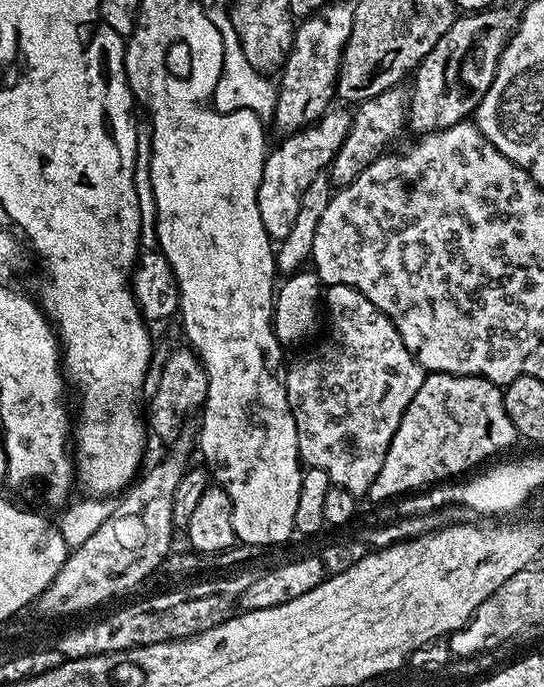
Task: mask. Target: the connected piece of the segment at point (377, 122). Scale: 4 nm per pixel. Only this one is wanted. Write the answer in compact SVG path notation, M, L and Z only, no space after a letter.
M397 86L372 99L363 100L355 107L346 140L342 142L338 154L328 167L329 183L333 187L344 187L354 182L354 179L358 174L362 174L366 167L372 165L380 156L385 155L386 146L399 134L401 129L405 129L409 99L409 91L405 87Z

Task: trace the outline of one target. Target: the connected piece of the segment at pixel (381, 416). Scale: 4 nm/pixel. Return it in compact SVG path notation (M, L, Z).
M330 284L322 300L326 305L326 328L328 324L324 345L298 357L286 368L288 401L298 430L298 450L307 467L326 470L333 486L364 498L374 478L378 478L378 470L382 470L386 450L402 422L402 414L406 414L414 394L418 394L426 373L410 350L406 350L390 318L366 294L350 286Z

